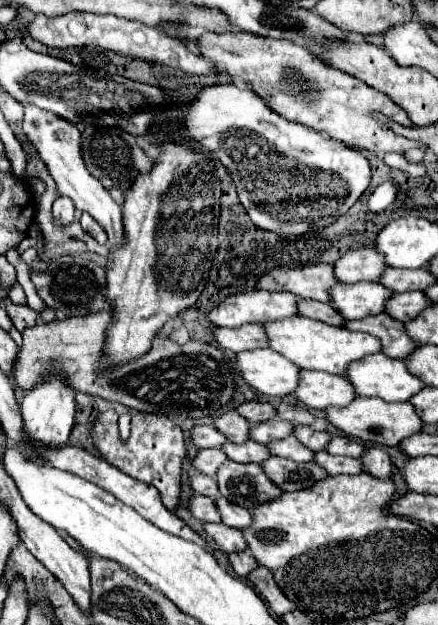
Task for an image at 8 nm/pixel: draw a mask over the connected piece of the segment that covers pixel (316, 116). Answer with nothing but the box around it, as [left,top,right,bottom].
[197,30,413,152]

